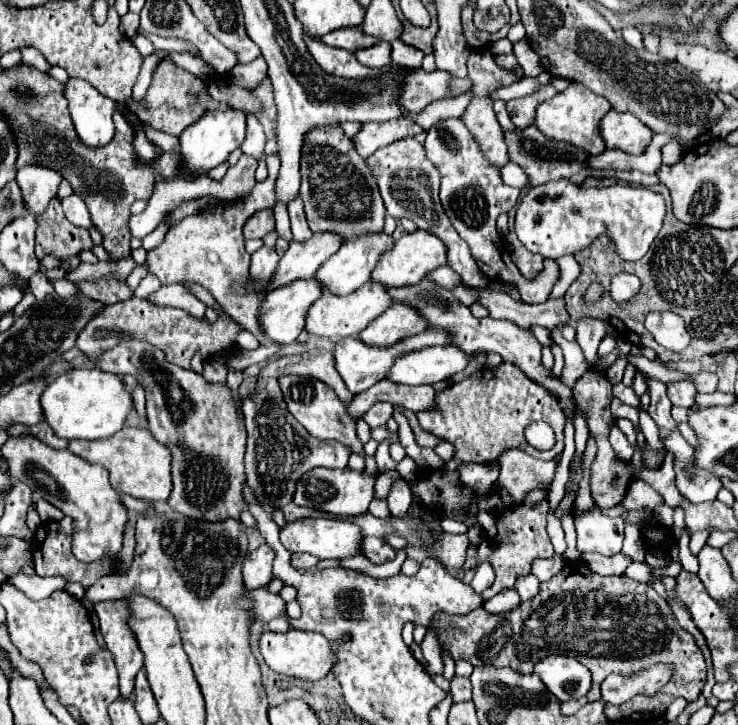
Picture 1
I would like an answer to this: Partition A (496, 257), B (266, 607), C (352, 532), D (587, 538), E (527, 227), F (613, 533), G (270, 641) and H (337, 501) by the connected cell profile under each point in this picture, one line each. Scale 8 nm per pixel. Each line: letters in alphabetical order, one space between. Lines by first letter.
A
B
C
D F
E
G
H

